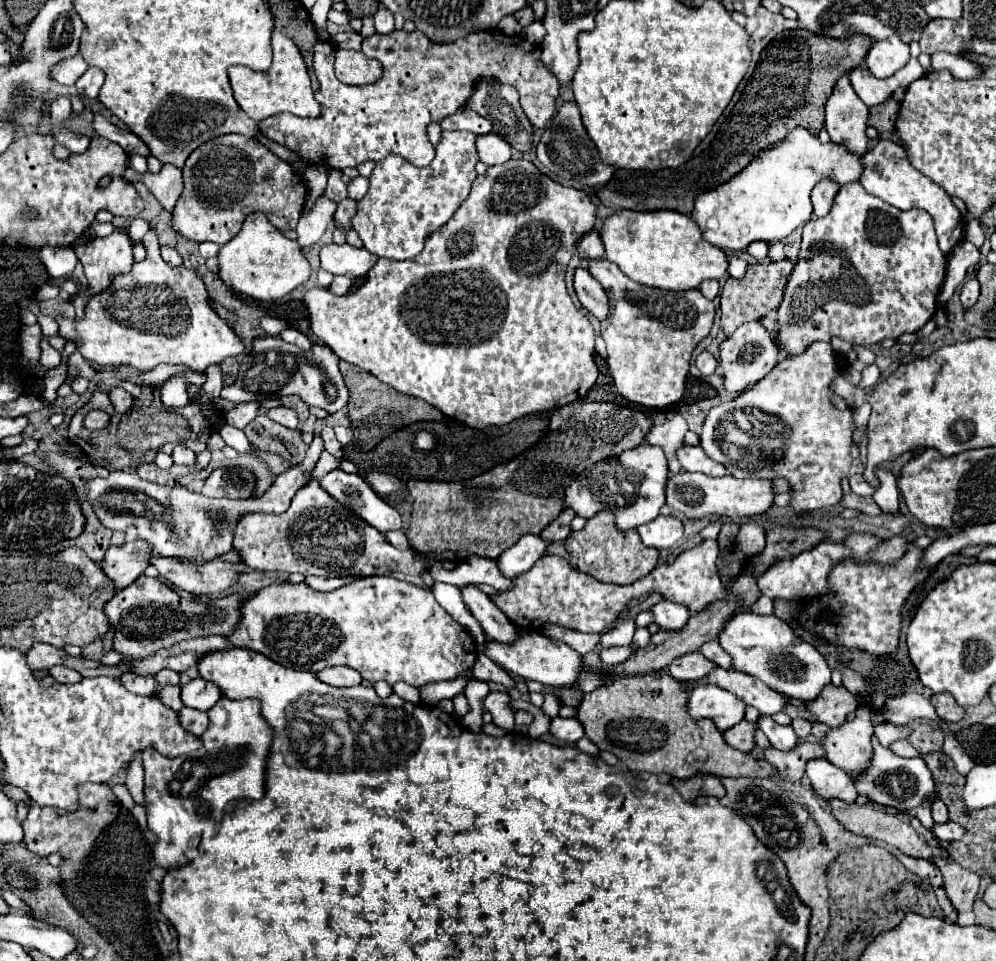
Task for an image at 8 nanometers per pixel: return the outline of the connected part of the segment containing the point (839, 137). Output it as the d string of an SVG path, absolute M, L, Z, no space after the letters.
M844 74L836 86L832 96L826 102L826 130L830 140L848 146L854 154L864 154L868 148L866 124L868 122L868 108L856 96L850 86L848 74Z

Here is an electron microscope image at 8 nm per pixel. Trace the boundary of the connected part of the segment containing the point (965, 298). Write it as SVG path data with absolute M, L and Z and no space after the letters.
M976 278L966 280L964 286L962 286L962 292L960 292L960 304L964 308L970 308L978 300L978 296L980 296L980 284L978 284L978 280Z

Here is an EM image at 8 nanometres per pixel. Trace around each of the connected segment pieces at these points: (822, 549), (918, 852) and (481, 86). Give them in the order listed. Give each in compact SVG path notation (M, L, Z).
M820 542L812 550L806 550L794 558L780 560L772 568L768 568L760 578L758 578L758 588L762 592L760 600L752 606L752 612L756 614L770 614L774 610L774 600L802 600L810 596L820 596L828 590L828 574L830 570L844 560L852 560L854 554L848 546L844 544L832 544L832 542Z
M830 800L832 806L832 814L836 816L836 820L850 832L866 836L866 838L874 838L880 840L888 846L898 848L900 852L904 852L906 856L916 856L916 858L950 858L948 850L940 846L940 840L932 834L932 830L926 830L918 818L912 818L910 812L900 812L896 808L886 808L886 806L878 806L878 804L846 804L840 800Z
M480 78L474 84L474 92L468 98L466 106L476 110L480 116L488 118L492 122L492 126L494 126L494 132L500 134L510 146L516 146L520 152L528 150L532 146L532 124L526 118L520 102L518 102L518 92L514 90L514 86L494 82L494 78Z

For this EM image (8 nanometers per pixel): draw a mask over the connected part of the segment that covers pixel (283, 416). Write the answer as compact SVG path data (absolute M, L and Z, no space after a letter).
M284 406L282 408L272 408L266 414L268 414L268 418L272 418L274 422L278 422L282 426L288 426L288 428L296 428L298 426L298 416L290 408L284 408Z

